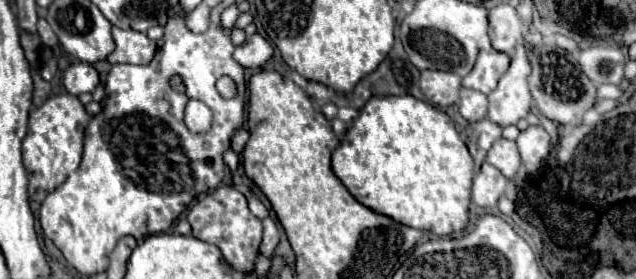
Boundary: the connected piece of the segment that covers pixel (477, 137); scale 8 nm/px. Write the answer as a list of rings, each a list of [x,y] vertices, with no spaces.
[[[480,120],[480,122],[474,122],[474,124],[468,124],[466,128],[466,138],[468,138],[468,150],[474,158],[474,170],[478,172],[484,158],[486,158],[486,152],[490,150],[492,142],[502,138],[502,128],[498,128],[498,124],[490,124],[490,120]]]

